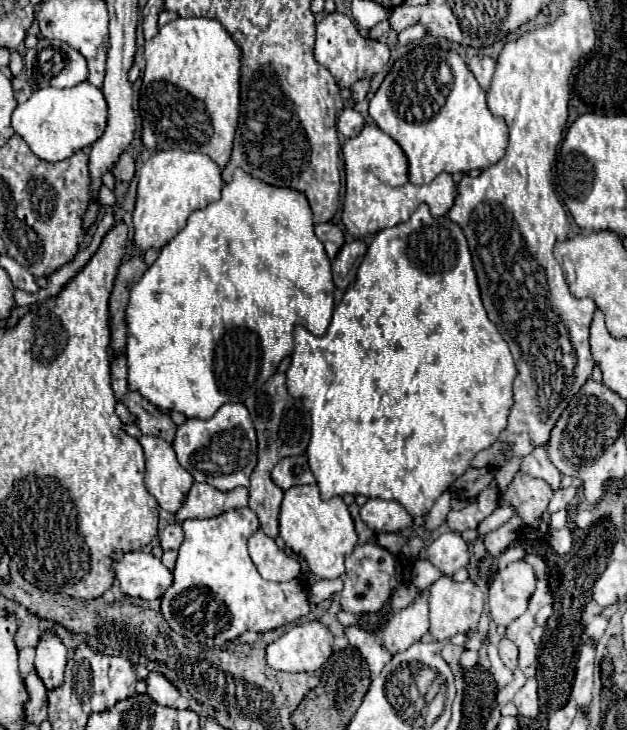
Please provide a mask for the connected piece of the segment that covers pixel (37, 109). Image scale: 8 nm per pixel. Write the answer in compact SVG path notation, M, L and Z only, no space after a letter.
M82 82L72 88L40 88L12 114L12 128L20 134L30 150L40 160L60 162L72 156L72 152L92 146L106 128L108 106L102 92L90 82Z

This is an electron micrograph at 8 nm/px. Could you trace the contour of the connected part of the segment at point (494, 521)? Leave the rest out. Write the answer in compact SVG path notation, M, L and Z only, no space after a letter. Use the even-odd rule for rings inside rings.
M502 506L502 508L496 508L488 518L484 518L478 526L478 532L480 534L488 534L496 528L500 528L504 522L508 522L510 518L514 516L514 508L512 506Z

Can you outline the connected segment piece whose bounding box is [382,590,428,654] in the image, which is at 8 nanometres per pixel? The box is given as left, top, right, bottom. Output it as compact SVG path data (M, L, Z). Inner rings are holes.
M428 590L418 592L414 602L396 612L386 630L382 632L382 644L392 652L402 652L416 640L428 634Z

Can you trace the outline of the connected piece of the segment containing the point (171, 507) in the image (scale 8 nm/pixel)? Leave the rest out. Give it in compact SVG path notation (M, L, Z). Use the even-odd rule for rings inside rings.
M142 436L138 442L146 456L146 490L156 498L162 510L176 514L194 484L192 474L178 464L176 452L166 440Z

